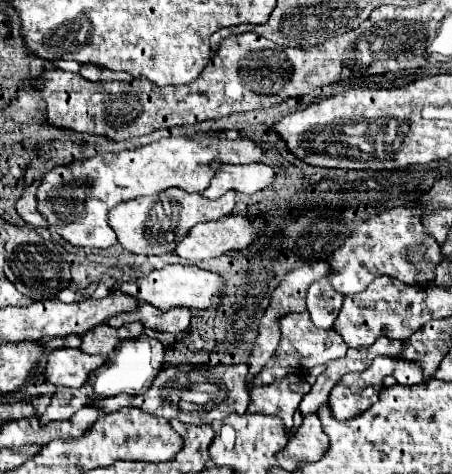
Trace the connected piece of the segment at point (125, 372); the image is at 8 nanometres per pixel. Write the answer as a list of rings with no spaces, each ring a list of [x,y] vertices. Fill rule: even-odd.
[[[141,335],[137,339],[121,341],[117,351],[107,359],[107,365],[103,365],[95,373],[91,373],[89,381],[83,387],[79,389],[58,387],[57,392],[53,395],[57,399],[53,399],[53,407],[49,407],[49,411],[47,411],[49,415],[43,413],[39,417],[41,425],[45,425],[51,419],[69,419],[79,410],[79,407],[120,393],[137,395],[137,393],[149,391],[149,387],[153,385],[157,373],[163,369],[163,355],[165,355],[165,347],[149,335]],[[55,407],[59,407],[61,411],[57,411]]]

